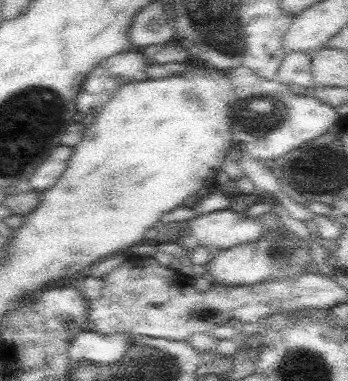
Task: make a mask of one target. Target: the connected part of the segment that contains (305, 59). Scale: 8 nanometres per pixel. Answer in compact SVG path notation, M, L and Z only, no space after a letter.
M290 52L282 61L276 79L279 80L284 86L300 90L306 88L306 92L310 92L314 80L312 80L312 52Z

